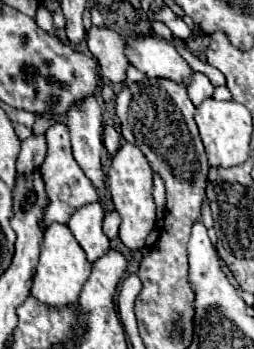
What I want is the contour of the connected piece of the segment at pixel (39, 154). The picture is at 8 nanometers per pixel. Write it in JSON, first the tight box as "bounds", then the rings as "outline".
{"bounds":[17,134,47,176],"outline":[[[31,134],[27,140],[21,142],[21,154],[17,158],[17,174],[25,176],[33,172],[37,166],[43,164],[47,154],[45,134]]]}

